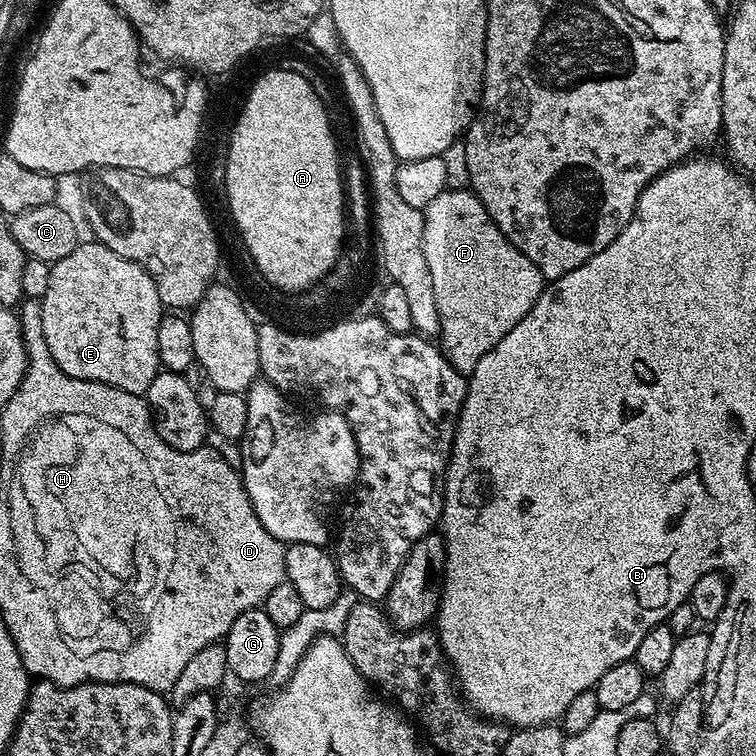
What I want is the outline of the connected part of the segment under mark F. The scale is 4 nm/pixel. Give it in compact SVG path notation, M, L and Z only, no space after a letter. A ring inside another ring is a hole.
M465 189L445 190L430 201L424 213L422 250L426 254L426 266L430 266L430 282L434 286L434 302L438 304L440 319L439 347L454 370L470 374L474 366L489 352L534 306L544 291L544 275L501 234L490 214L482 206L475 192Z

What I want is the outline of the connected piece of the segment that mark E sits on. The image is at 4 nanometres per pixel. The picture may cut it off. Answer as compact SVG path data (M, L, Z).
M81 243L69 256L56 261L50 270L50 286L38 301L42 314L42 334L50 350L50 358L58 362L58 370L70 378L102 382L135 396L144 396L156 373L161 371L158 358L158 326L162 305L156 284L140 264L114 254L105 244Z

